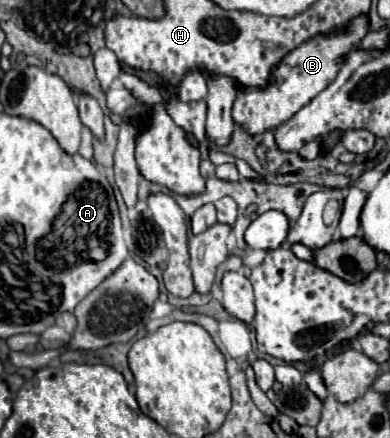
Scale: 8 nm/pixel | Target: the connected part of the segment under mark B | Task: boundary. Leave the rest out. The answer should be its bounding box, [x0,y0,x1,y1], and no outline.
[233,18,369,134]

